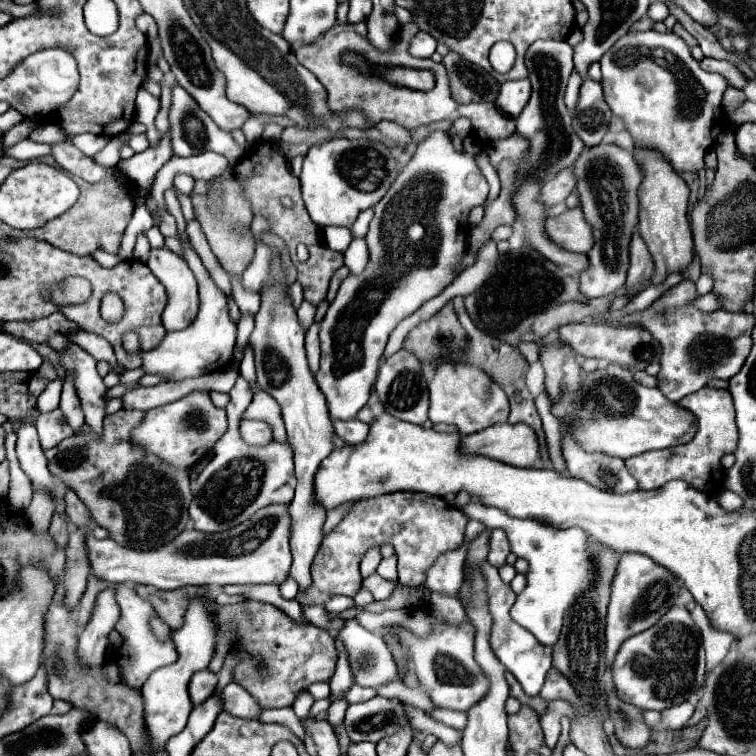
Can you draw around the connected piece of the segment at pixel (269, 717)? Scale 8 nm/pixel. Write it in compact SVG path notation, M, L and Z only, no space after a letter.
M279 708L279 710L265 710L261 714L263 722L279 722L291 728L293 734L297 734L303 740L303 728L301 728L301 720L295 716L295 712L291 708Z

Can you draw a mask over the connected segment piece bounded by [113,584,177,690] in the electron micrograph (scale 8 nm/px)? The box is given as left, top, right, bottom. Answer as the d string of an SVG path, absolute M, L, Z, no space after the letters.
M115 584L113 588L115 588L117 604L121 608L121 616L115 624L115 630L121 634L121 640L123 640L119 646L121 650L117 652L115 664L119 666L121 682L127 684L129 688L141 690L141 686L151 676L151 672L155 672L157 668L169 666L177 660L177 650L175 650L175 644L171 638L169 640L157 640L157 636L153 636L153 630L149 626L149 622L157 616L153 604L149 604L147 600L141 600L137 596L137 592L133 590L133 586L129 586L129 584Z

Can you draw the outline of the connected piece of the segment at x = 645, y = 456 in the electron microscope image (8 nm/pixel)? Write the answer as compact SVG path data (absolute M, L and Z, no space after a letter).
M705 386L699 392L685 396L679 404L697 416L699 428L697 428L695 438L683 446L643 452L641 456L633 456L633 458L625 460L625 466L631 472L631 476L637 480L641 490L655 490L671 480L683 478L687 484L691 484L693 488L697 488L701 492L709 490L711 480L713 480L713 492L715 492L715 486L719 486L721 478L723 478L721 458L727 452L735 452L737 440L739 440L733 398L729 396L729 390L717 390L717 388Z

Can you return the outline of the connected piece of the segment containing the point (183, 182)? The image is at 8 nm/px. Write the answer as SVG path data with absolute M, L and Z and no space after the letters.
M177 174L175 176L175 188L181 190L183 194L193 194L193 186L195 186L195 180L187 174Z

